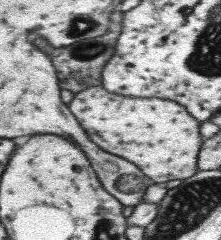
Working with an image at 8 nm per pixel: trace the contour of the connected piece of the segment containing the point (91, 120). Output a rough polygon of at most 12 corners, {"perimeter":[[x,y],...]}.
{"perimeter":[[97,85],[67,108],[153,183],[197,172],[200,122]]}

